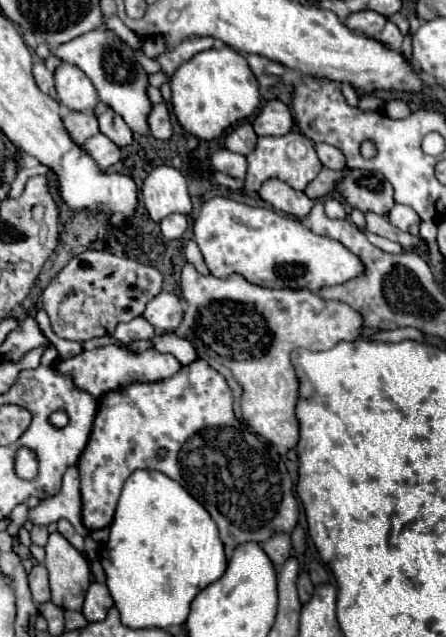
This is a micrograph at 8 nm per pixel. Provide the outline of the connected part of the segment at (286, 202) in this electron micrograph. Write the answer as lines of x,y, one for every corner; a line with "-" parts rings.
267,179
259,189
259,197
271,203
275,209
295,215
299,219
309,215
313,207
313,201
303,191
295,191
281,179

